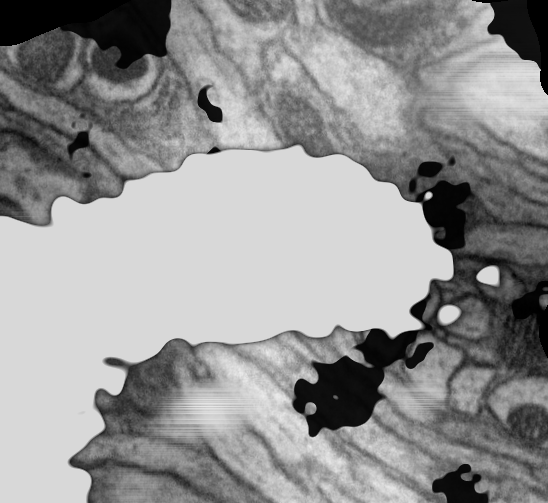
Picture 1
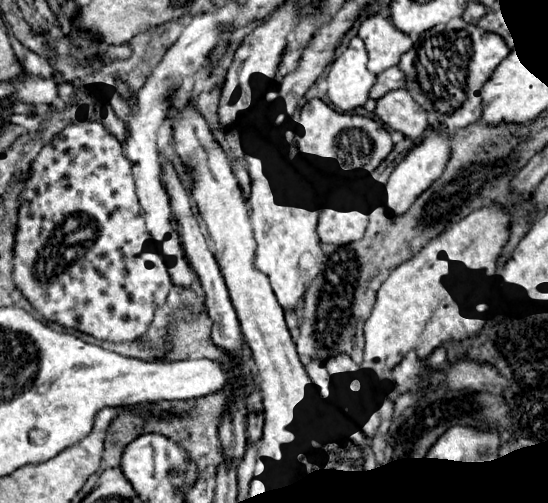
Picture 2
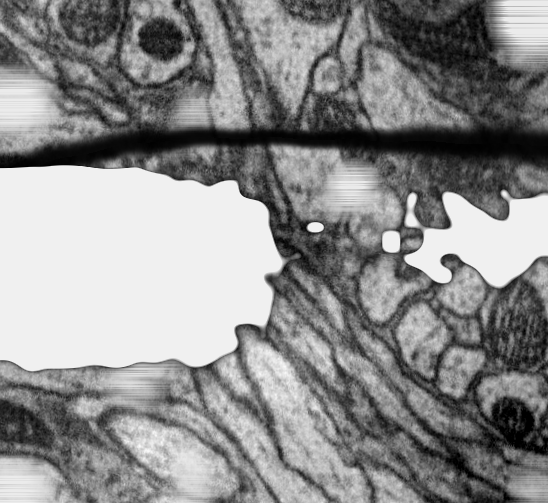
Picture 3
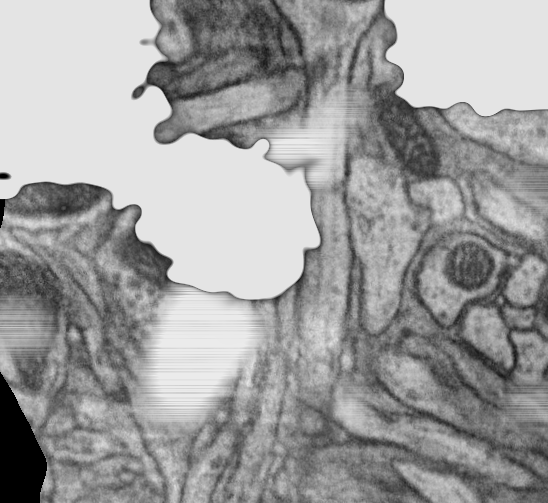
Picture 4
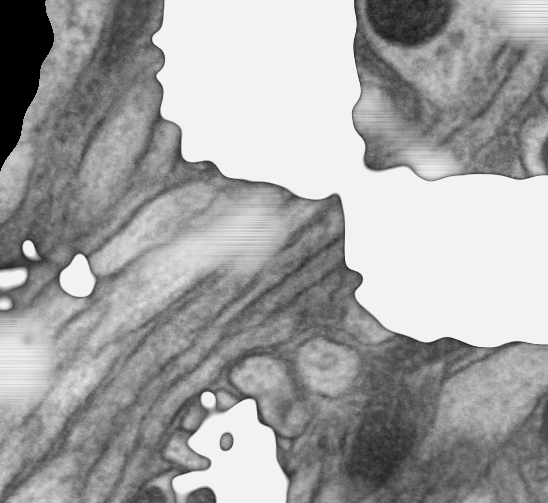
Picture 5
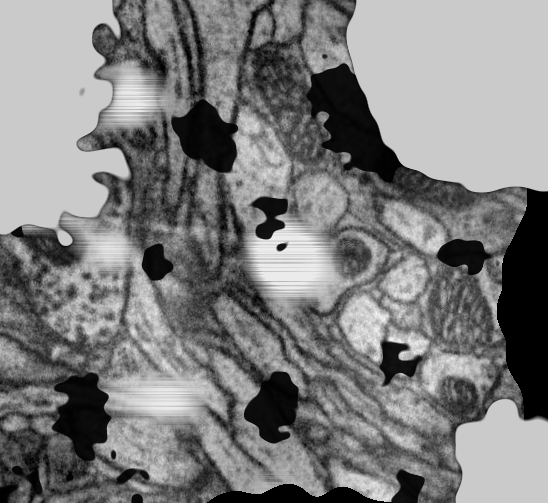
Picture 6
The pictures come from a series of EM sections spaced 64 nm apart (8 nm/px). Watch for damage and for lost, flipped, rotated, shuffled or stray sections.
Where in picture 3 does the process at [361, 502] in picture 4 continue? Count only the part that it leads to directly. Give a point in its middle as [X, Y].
[173, 454]

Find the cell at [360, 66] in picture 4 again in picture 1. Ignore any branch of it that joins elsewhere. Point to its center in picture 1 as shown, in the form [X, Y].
[282, 67]

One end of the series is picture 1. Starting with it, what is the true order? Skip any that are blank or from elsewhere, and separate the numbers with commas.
1, 5, 3, 6, 2, 4

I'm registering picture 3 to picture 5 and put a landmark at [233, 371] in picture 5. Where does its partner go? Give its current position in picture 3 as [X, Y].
[377, 320]

